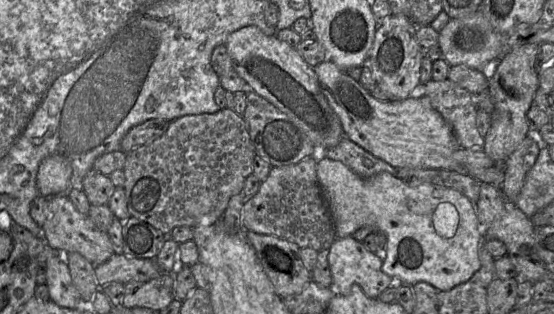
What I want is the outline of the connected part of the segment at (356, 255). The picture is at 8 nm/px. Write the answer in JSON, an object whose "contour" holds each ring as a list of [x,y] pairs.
{"contour":[[[354,237],[335,238],[329,249],[328,261],[333,277],[332,288],[336,294],[349,295],[354,284],[358,284],[369,298],[377,298],[391,284],[392,277],[382,271],[383,260],[369,251],[363,242]]]}

